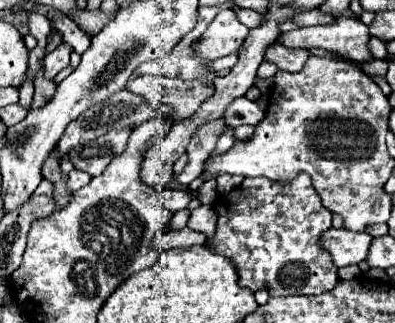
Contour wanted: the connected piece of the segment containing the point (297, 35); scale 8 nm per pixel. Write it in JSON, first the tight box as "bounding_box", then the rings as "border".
{"bounding_box":[277,18,375,64],"border":[[[335,18],[333,24],[285,32],[277,42],[285,48],[323,48],[367,64],[375,60],[367,46],[369,38],[369,28],[359,18]]]}

